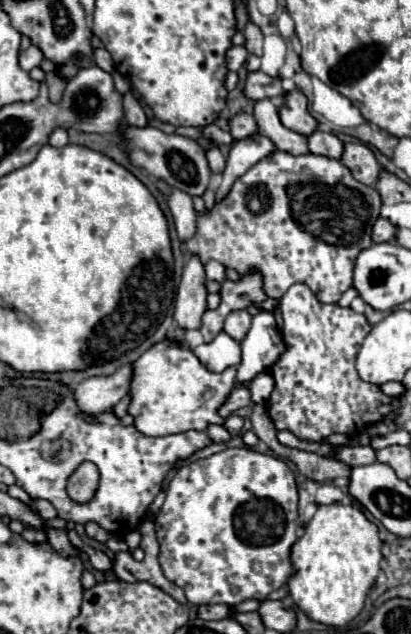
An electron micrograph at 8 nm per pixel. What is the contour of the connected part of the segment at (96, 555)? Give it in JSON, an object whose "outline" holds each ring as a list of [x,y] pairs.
{"outline":[[[89,549],[87,555],[89,555],[89,563],[91,563],[91,567],[93,567],[95,571],[105,573],[105,571],[109,571],[109,569],[113,567],[111,559],[109,559],[107,553],[103,553],[101,549]]]}

